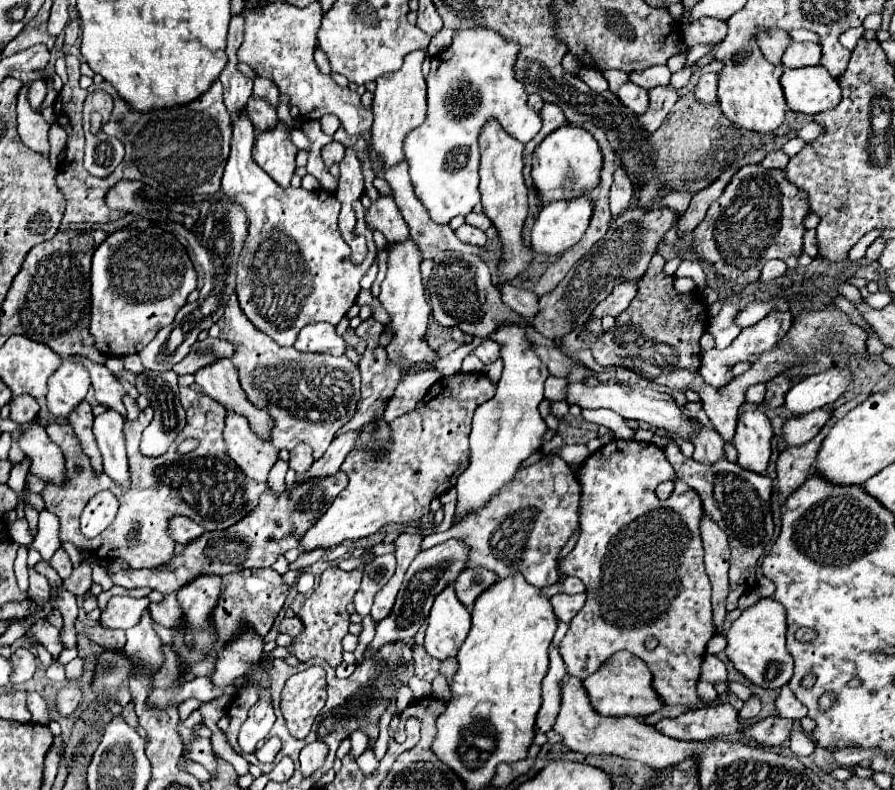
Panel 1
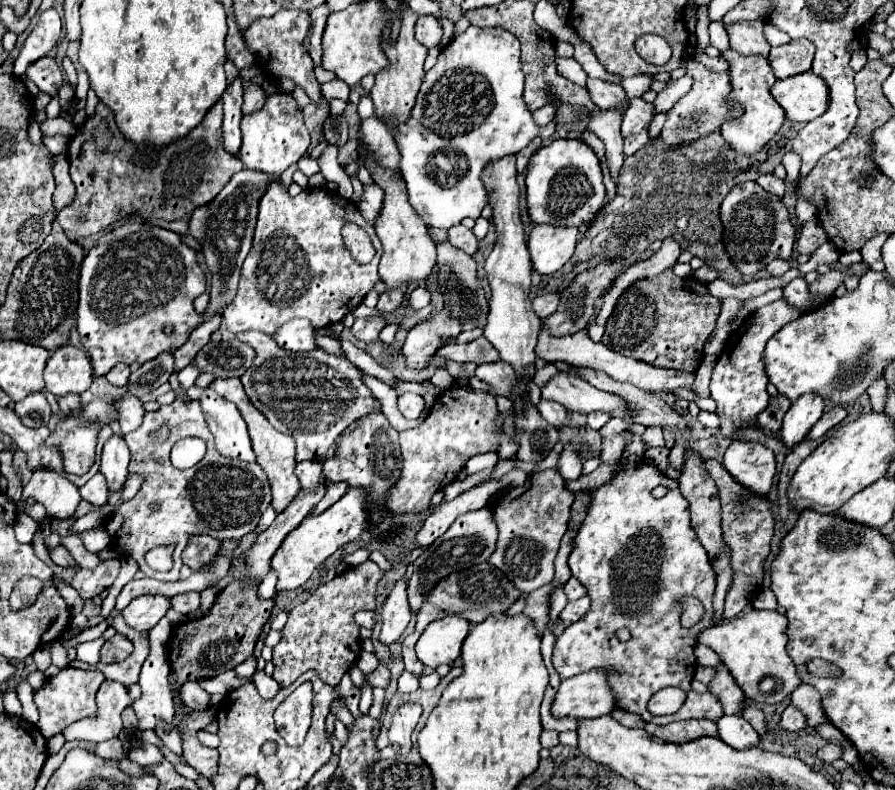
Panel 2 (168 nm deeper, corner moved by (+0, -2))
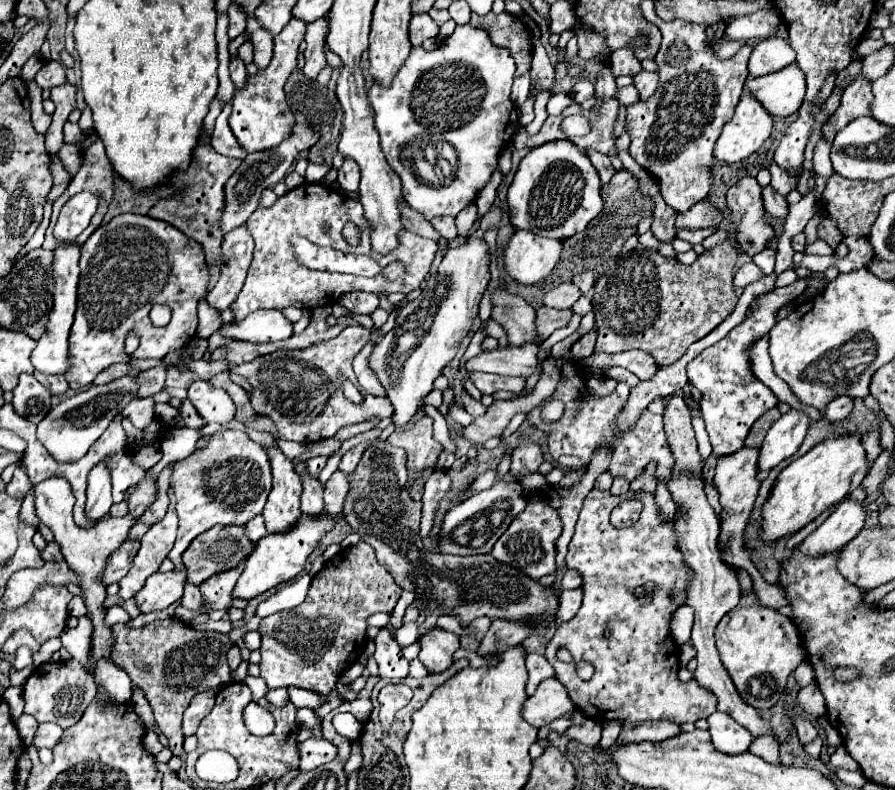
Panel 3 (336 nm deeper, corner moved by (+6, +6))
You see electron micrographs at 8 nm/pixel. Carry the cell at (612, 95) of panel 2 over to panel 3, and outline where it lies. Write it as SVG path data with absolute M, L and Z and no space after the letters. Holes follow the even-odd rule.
M584 77L578 79L576 85L574 85L574 89L572 89L572 99L576 103L582 103L582 101L590 99L592 95L594 95L594 85L588 79L584 79Z

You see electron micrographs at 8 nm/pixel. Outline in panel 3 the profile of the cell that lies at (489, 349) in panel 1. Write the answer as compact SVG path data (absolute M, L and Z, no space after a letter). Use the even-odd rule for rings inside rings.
M520 439L518 447L512 453L512 465L508 475L512 475L514 479L522 481L526 475L536 473L540 463L542 463L542 451L538 443L532 443L530 439Z

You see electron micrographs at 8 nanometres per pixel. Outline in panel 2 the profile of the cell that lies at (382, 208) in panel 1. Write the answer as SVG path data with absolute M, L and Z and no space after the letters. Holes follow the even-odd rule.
M378 185L364 187L364 195L362 195L358 209L368 225L376 225L376 219L382 211L382 205L384 205L384 191Z

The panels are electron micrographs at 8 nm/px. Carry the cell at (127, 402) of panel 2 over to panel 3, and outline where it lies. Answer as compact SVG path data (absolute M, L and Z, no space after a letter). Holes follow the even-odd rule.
M132 399L124 411L122 411L122 417L128 417L132 421L132 425L136 429L146 429L150 423L152 423L152 417L154 417L154 399Z

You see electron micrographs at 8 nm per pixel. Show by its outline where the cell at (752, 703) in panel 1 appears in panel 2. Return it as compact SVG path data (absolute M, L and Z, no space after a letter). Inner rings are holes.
M724 715L718 719L718 729L724 743L730 743L732 747L752 747L758 743L756 729L740 715Z

